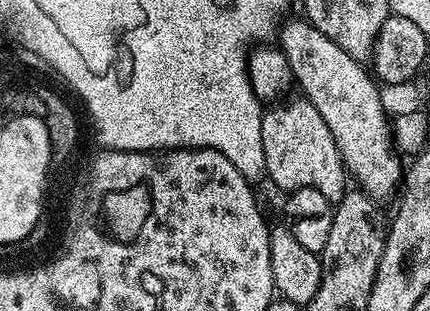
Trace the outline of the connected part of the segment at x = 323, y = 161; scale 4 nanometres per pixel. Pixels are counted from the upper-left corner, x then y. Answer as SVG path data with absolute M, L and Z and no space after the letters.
M306 97L298 98L288 98L264 110L261 145L267 166L266 178L271 178L283 193L308 187L317 189L317 193L323 194L332 205L337 205L349 190L349 172L333 141L333 133L329 133L329 125L325 125L325 117L317 113L315 106Z

